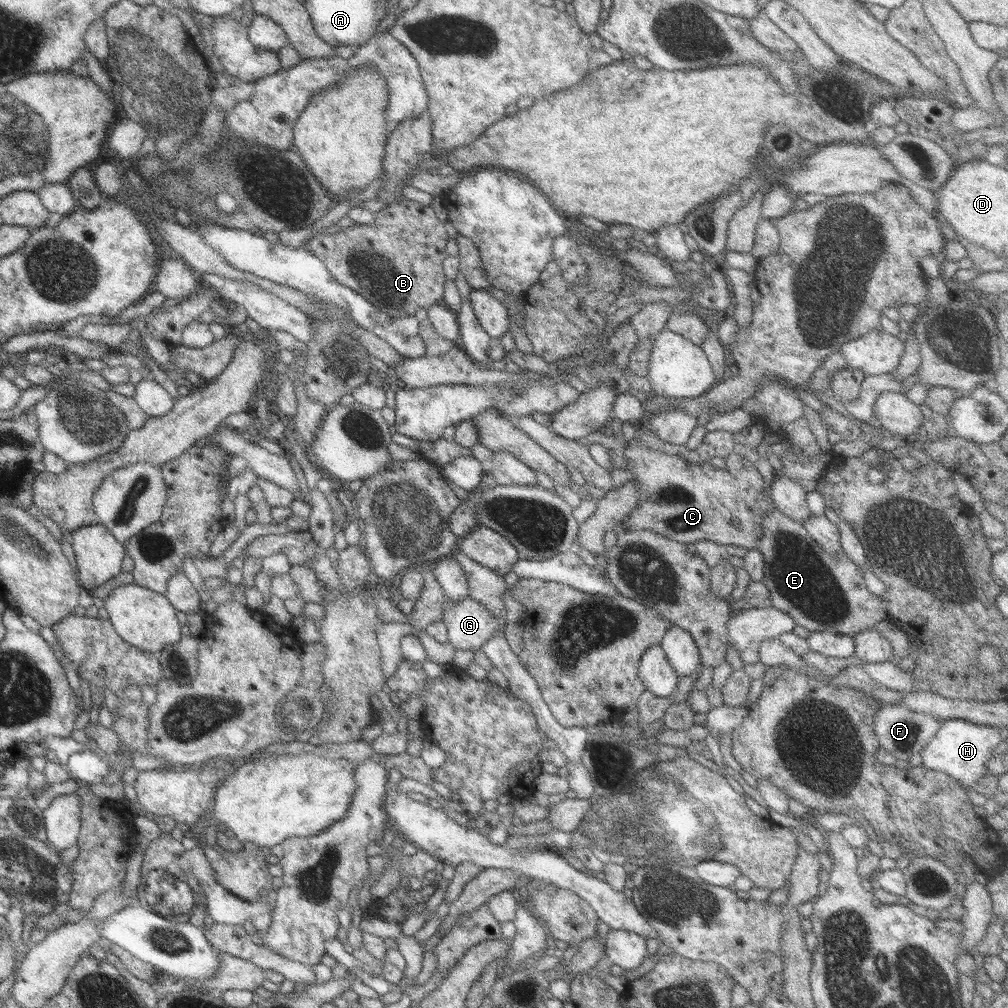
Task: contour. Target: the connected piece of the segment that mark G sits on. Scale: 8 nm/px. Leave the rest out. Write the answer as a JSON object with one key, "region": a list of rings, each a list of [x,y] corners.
{"region":[[[470,597],[451,603],[442,621],[447,628],[447,643],[466,652],[478,650],[491,636],[502,631],[495,616]]]}

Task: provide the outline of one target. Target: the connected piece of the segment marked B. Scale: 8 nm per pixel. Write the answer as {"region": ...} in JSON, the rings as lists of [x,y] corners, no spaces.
{"region":[[[402,198],[398,204],[392,203],[385,210],[380,210],[373,215],[374,224],[370,226],[356,223],[335,234],[324,232],[324,234],[310,238],[306,247],[326,266],[334,283],[340,283],[355,290],[388,316],[394,318],[415,316],[420,308],[427,309],[435,304],[442,304],[444,285],[447,280],[443,270],[443,262],[448,256],[446,245],[449,236],[444,224],[433,212],[432,206]]]}

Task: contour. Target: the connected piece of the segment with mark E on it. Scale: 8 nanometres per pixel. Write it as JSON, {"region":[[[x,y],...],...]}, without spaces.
{"region":[[[776,510],[763,514],[761,527],[763,533],[755,549],[762,553],[765,560],[762,581],[770,591],[773,607],[786,611],[798,626],[803,626],[810,632],[827,630],[853,637],[861,630],[872,629],[878,622],[889,619],[881,597],[873,595],[866,588],[864,571],[842,550],[835,556],[830,556],[812,540],[803,524],[794,522],[792,518]]]}

